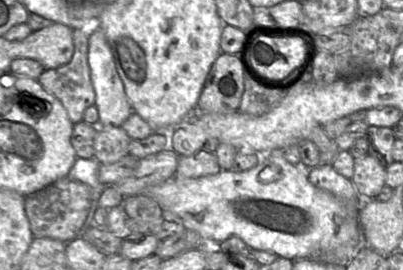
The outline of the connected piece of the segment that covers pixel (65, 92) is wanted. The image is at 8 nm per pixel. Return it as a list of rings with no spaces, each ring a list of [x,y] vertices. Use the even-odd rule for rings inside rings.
[[[87,28],[73,31],[74,54],[71,61],[58,68],[45,69],[38,79],[43,88],[53,94],[65,107],[70,120],[75,124],[83,120],[84,112],[95,104],[95,90],[91,81],[89,55],[89,31]]]

